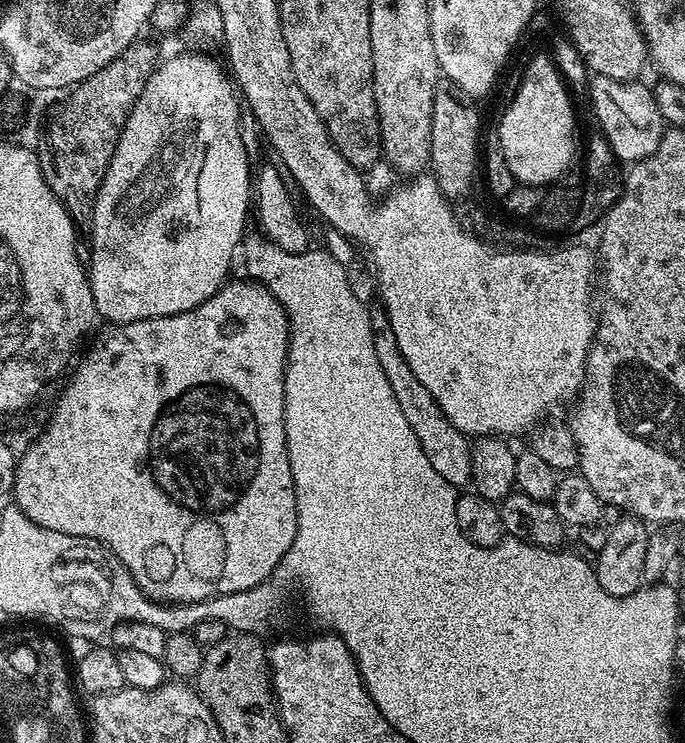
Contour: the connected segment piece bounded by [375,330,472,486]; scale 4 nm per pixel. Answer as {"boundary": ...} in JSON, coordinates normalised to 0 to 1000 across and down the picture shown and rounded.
{"boundary":[[[550,445],[547,454],[552,493],[558,493],[558,503],[564,503],[564,514],[569,514],[569,525],[575,525],[575,536],[581,536],[581,546],[587,557],[593,557],[593,568],[599,568],[599,579],[604,579],[604,590],[610,590],[616,600],[616,611],[628,616],[628,627],[634,627],[634,633],[639,633],[639,638],[645,638],[651,649],[663,654],[685,650],[689,646],[685,588],[664,576],[657,563],[651,563],[645,546],[639,546],[636,537],[628,530],[628,525],[622,525],[622,520],[610,514],[572,445]]]}

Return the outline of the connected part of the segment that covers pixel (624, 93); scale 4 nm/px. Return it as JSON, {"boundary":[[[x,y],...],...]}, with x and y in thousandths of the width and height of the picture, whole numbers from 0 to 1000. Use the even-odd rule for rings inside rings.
{"boundary":[[[866,101],[864,106],[864,145],[870,149],[870,156],[876,160],[874,176],[891,191],[896,207],[908,218],[927,218],[940,215],[955,202],[961,202],[961,191],[969,184],[972,164],[958,141],[958,131],[950,117],[934,113],[928,108],[892,108],[883,102]]]}

